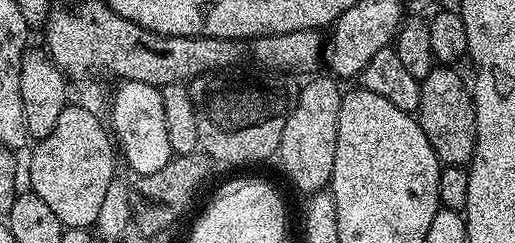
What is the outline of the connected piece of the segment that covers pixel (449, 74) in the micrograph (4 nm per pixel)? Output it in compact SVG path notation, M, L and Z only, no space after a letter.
M436 65L419 84L419 124L440 164L448 167L470 164L477 141L473 91L455 70L451 65Z

